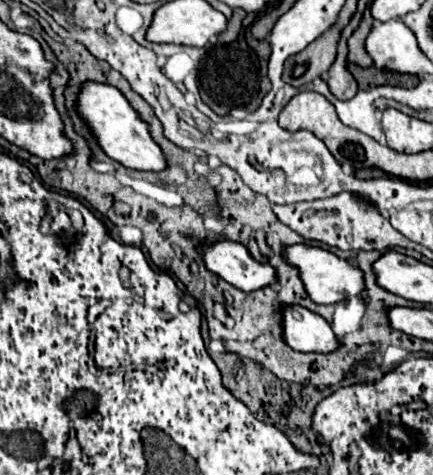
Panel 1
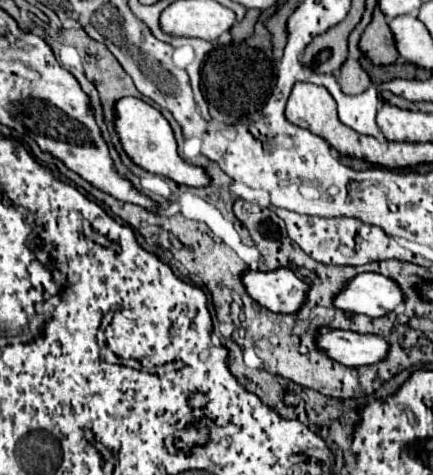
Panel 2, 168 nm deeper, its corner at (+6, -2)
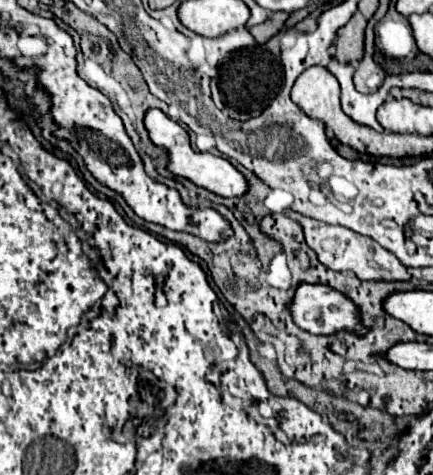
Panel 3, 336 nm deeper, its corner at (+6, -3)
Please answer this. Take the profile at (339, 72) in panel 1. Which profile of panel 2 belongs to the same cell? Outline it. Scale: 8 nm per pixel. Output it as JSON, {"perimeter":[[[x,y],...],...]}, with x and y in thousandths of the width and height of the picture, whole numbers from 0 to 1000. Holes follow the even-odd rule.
{"perimeter":[[[813,86],[804,120],[790,133],[785,149],[776,154],[776,171],[781,171],[781,179],[785,179],[794,200],[827,200],[827,196],[836,196],[855,179],[855,166],[841,154],[841,145],[831,141],[827,124],[831,124],[831,107],[827,107],[822,91]]]}

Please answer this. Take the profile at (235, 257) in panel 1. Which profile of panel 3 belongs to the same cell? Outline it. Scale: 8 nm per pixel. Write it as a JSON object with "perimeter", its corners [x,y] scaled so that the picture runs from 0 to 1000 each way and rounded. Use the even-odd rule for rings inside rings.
{"perimeter":[[[693,598],[684,606],[679,636],[670,640],[670,653],[674,653],[679,678],[716,703],[767,707],[781,699],[808,699],[808,703],[836,712],[855,695],[850,686],[841,686],[827,644],[813,632],[804,632],[794,619],[785,619],[771,606],[748,602],[748,598]]]}

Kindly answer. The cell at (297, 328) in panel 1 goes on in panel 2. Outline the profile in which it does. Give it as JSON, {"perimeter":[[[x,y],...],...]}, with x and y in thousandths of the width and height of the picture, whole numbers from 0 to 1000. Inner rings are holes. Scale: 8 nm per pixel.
{"perimeter":[[[739,688],[725,722],[739,743],[799,773],[864,768],[891,752],[896,735],[896,718],[882,709],[767,688]]]}

